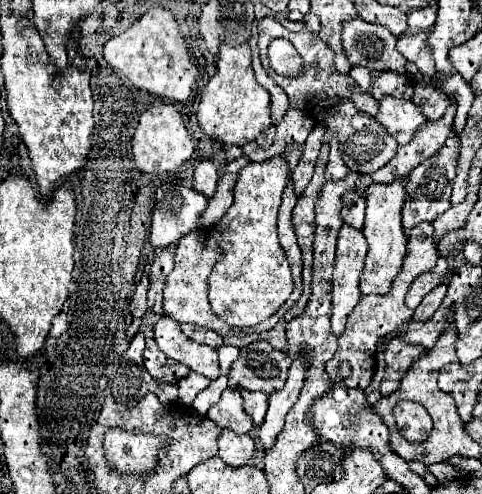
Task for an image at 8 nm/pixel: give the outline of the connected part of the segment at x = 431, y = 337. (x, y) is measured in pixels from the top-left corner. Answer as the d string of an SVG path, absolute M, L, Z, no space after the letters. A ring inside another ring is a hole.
M439 309L435 313L435 317L431 317L431 321L409 321L409 329L399 333L397 337L407 341L407 343L417 343L423 345L425 349L431 349L437 341L437 337L441 335L441 331L445 329L447 315L443 315L443 309Z

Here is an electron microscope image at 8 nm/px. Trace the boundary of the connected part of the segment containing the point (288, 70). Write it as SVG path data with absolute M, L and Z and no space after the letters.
M275 39L269 45L269 65L277 75L297 77L303 73L303 59L287 39Z

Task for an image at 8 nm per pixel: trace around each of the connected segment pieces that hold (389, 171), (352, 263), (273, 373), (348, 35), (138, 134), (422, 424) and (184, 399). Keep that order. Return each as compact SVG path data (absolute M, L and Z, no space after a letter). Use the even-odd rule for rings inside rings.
M449 95L449 101L451 101L449 109L439 121L427 121L419 129L419 133L413 137L413 141L409 145L399 147L399 153L387 163L387 167L379 169L379 173L361 175L359 181L355 183L355 191L365 193L371 183L393 183L397 179L405 179L411 169L415 169L427 157L437 153L451 133L449 125L453 125L453 117L455 117L455 109L457 109L455 97Z
M343 225L337 239L337 257L335 257L335 271L333 271L333 311L331 327L333 333L339 337L346 325L347 315L357 305L361 291L359 291L359 277L363 271L363 259L367 255L367 243L359 229Z
M253 341L241 349L239 359L229 369L229 387L271 395L283 389L291 357L267 341Z
M361 17L349 19L343 23L343 47L351 65L361 65L371 71L393 71L393 73L407 75L407 69L405 69L407 59L395 49L395 43L397 39L385 27L367 23Z
M173 103L149 105L139 119L139 125L133 135L133 159L137 169L143 173L165 173L183 165L193 155L193 143L181 119L181 113Z
M401 401L395 405L395 423L399 433L411 443L425 441L433 427L427 409L415 401Z
M191 371L186 377L177 382L179 403L192 405L195 395L204 390L210 383L211 380L207 377Z

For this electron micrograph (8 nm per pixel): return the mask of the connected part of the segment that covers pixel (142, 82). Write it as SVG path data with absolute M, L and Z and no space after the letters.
M149 9L137 23L133 23L127 31L109 39L103 47L105 61L119 69L129 81L151 95L159 95L169 101L187 101L191 95L191 87L197 77L197 67L191 63L185 41L177 31L177 23L173 13L167 9Z

